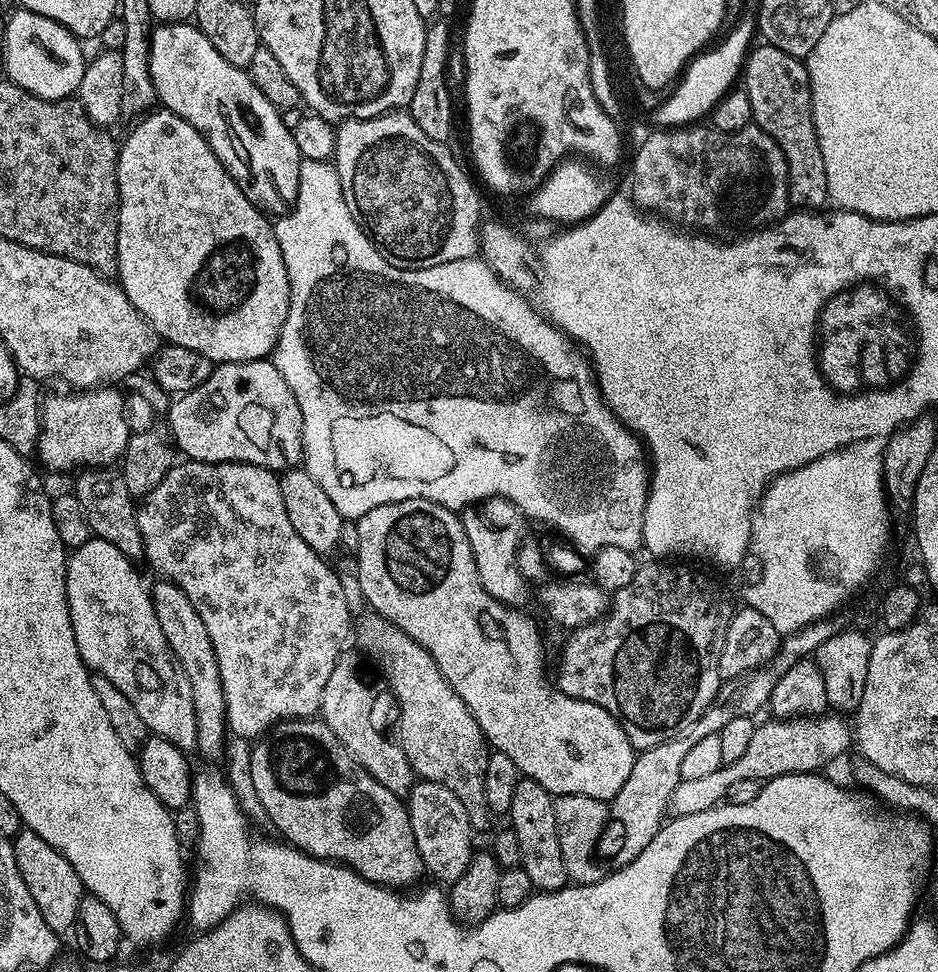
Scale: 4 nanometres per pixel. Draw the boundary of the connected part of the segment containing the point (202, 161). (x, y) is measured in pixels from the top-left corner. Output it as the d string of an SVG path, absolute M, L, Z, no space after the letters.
M167 110L149 111L139 117L132 128L132 133L119 145L116 154L116 177L120 191L120 217L118 218L118 254L116 255L116 271L118 283L123 288L126 298L143 314L146 322L156 331L161 341L168 344L186 346L186 350L198 350L198 354L206 354L217 365L237 364L243 360L263 360L271 357L278 338L282 334L282 326L286 322L286 314L290 310L290 278L286 270L286 262L282 250L278 246L278 238L273 221L259 208L255 208L242 194L242 190L230 178L230 174L218 162L214 150L178 114Z

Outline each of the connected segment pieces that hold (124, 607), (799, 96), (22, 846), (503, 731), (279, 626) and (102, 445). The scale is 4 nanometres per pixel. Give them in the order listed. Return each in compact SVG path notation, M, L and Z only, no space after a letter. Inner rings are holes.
M88 539L84 545L71 549L66 570L66 598L70 606L70 622L74 626L74 642L78 642L78 654L89 672L106 678L130 698L134 710L146 722L149 733L174 742L185 750L196 748L196 715L194 697L190 694L190 682L182 674L182 666L174 658L158 626L158 614L154 614L151 591L140 581L137 565L128 559L118 546L105 540Z
M767 42L761 43L761 48L753 47L747 54L742 69L742 87L750 94L750 110L752 124L760 128L782 150L788 167L788 203L800 210L820 210L829 203L828 187L826 186L826 162L822 162L822 146L814 126L812 117L812 91L808 77L807 63L799 56L791 56L778 50Z
M27 826L21 827L11 841L18 874L22 874L22 882L26 882L26 890L30 890L30 898L34 898L34 906L38 906L46 926L50 926L50 930L57 934L64 934L67 928L68 931L75 929L78 906L86 893L74 866L70 866L70 862L66 862L66 858L62 858L62 854L54 850L50 842L46 842L46 838Z
M403 500L393 504L383 504L374 510L365 512L355 528L356 540L360 543L356 548L356 556L360 559L358 572L362 590L367 596L367 607L375 615L398 626L398 630L402 630L407 636L414 638L414 642L418 642L418 646L422 646L428 651L434 658L438 670L442 670L446 682L450 682L450 686L458 694L458 698L462 698L462 702L466 702L470 714L474 714L484 739L488 741L489 745L497 752L510 754L510 759L514 762L514 766L518 766L521 777L538 782L538 786L551 792L553 797L566 794L586 794L586 798L598 798L605 802L611 802L618 794L618 790L622 790L626 778L630 778L630 770L636 761L637 753L632 747L630 738L622 730L619 722L609 712L602 710L602 706L594 706L594 702L570 698L565 692L557 690L553 681L552 684L548 681L548 668L544 665L544 646L540 638L539 626L524 617L523 611L510 608L495 600L482 586L482 582L478 578L478 566L474 562L474 554L470 550L470 542L466 538L463 519L453 509L447 508L445 504L435 504L429 500ZM411 564L418 571L425 572L432 580L395 580L392 577L398 575L399 572L406 571Z
M181 459L173 464L164 478L150 490L148 496L139 501L136 510L138 530L144 543L143 559L157 573L157 577L169 580L178 585L194 602L194 610L202 617L206 631L210 634L210 642L214 642L214 654L218 658L218 670L222 674L222 690L226 694L227 731L234 736L241 736L248 741L255 741L272 729L281 720L306 720L315 717L320 710L322 690L326 690L326 682L345 651L344 643L350 640L350 611L346 606L345 595L342 592L340 572L327 564L325 557L319 552L310 550L302 538L298 538L298 530L294 530L290 518L286 514L286 506L282 502L280 476L257 464L239 464L238 462L222 462L211 464L201 460Z
M101 386L91 390L76 390L72 396L52 396L43 401L40 409L40 441L36 444L35 455L52 472L72 472L85 468L107 468L115 465L127 450L130 435L127 414L125 412L126 396L116 386Z

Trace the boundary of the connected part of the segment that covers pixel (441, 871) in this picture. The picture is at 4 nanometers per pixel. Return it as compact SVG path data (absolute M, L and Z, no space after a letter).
M421 779L413 783L406 803L410 814L410 830L414 830L414 842L418 842L418 854L422 854L425 873L436 879L433 881L450 886L462 878L462 874L466 874L466 866L470 866L474 855L474 830L470 826L466 806L462 806L462 802L458 802L458 797L446 786Z

